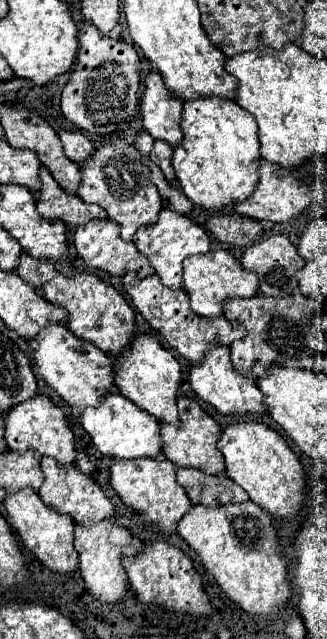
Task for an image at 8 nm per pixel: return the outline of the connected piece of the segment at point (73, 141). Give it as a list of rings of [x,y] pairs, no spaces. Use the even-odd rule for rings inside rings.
[[[59,129],[59,139],[63,143],[65,155],[71,161],[81,163],[93,151],[91,139],[83,131],[79,131],[79,129],[71,129],[71,131],[69,129]]]

